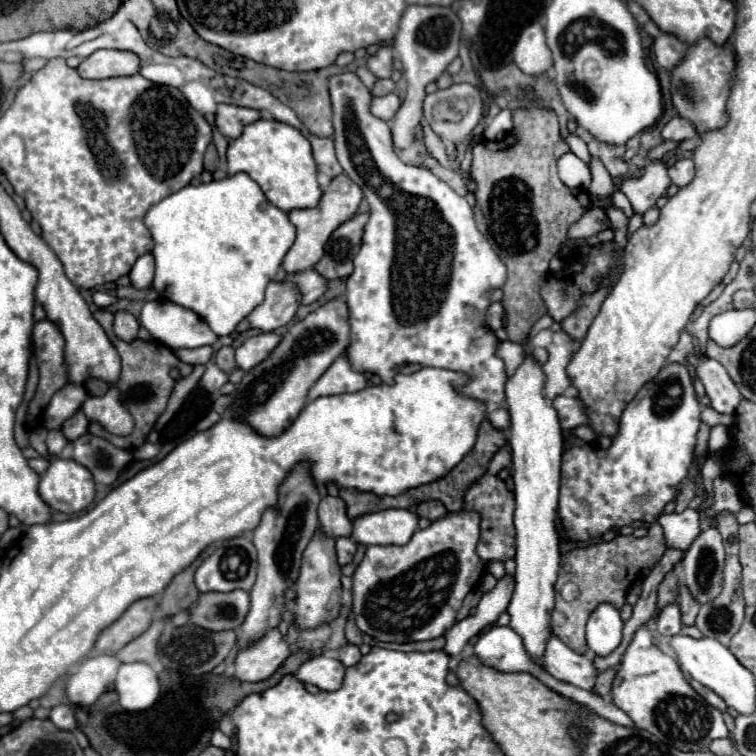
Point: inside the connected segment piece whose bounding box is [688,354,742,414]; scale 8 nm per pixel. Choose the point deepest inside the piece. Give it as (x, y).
(724, 396)

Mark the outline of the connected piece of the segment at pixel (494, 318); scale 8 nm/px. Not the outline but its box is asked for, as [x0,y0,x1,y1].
[486,302,504,330]

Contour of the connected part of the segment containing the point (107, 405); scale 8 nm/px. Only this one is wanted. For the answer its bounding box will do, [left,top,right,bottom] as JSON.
[82,388,134,436]

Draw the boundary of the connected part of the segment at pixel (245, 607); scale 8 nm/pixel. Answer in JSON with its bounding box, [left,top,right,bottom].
[190,590,250,632]

